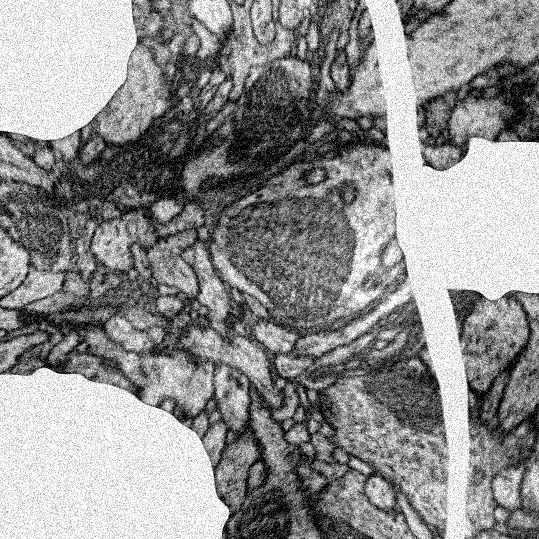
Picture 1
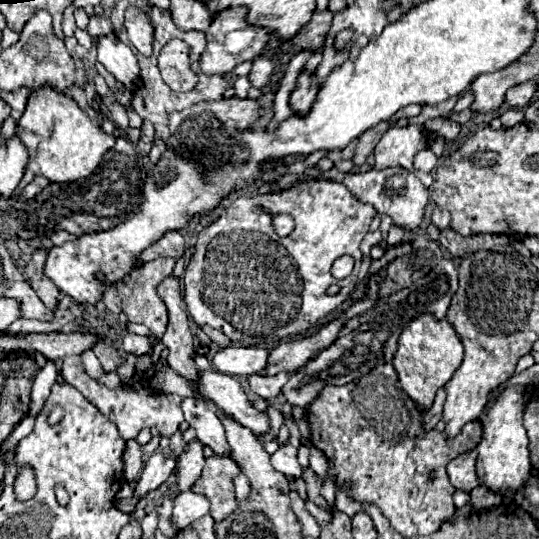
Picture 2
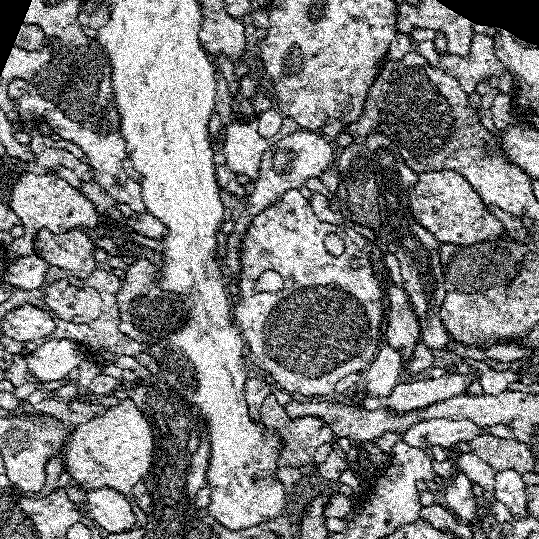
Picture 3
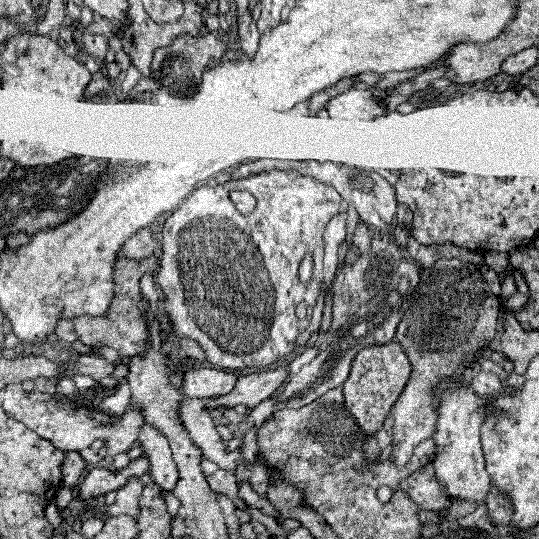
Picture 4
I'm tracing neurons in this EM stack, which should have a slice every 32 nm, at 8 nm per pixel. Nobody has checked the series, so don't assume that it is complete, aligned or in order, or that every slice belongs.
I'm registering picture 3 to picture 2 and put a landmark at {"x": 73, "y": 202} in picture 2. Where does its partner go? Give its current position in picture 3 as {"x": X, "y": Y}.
{"x": 173, "y": 468}

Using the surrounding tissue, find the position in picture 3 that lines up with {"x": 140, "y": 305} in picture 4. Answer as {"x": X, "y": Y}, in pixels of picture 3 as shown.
{"x": 294, "y": 412}

